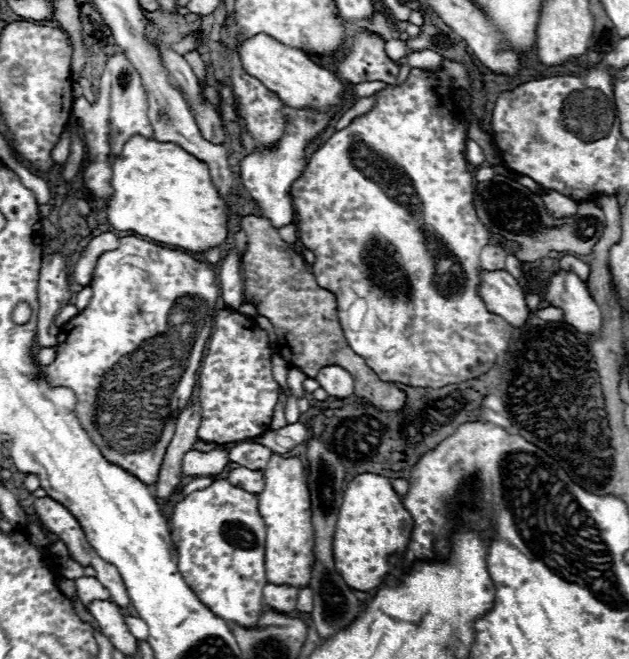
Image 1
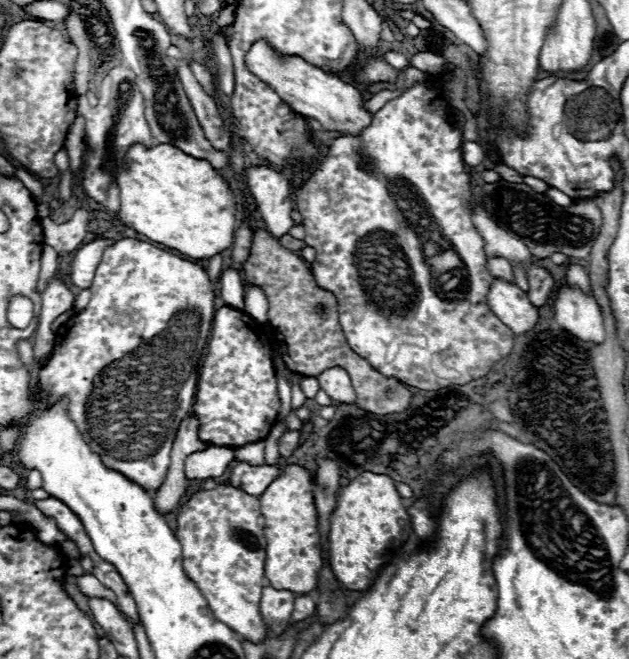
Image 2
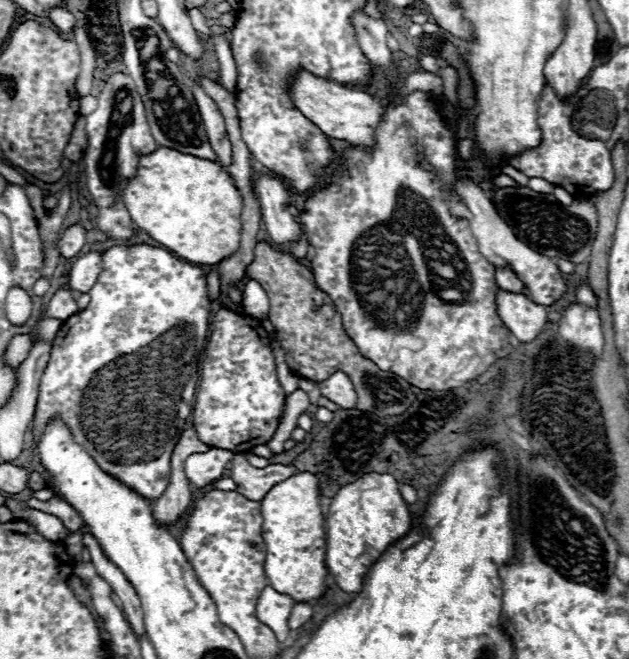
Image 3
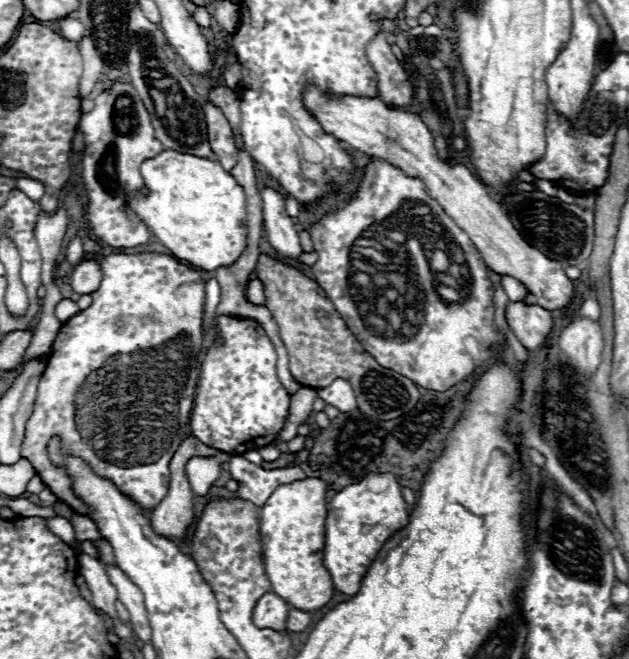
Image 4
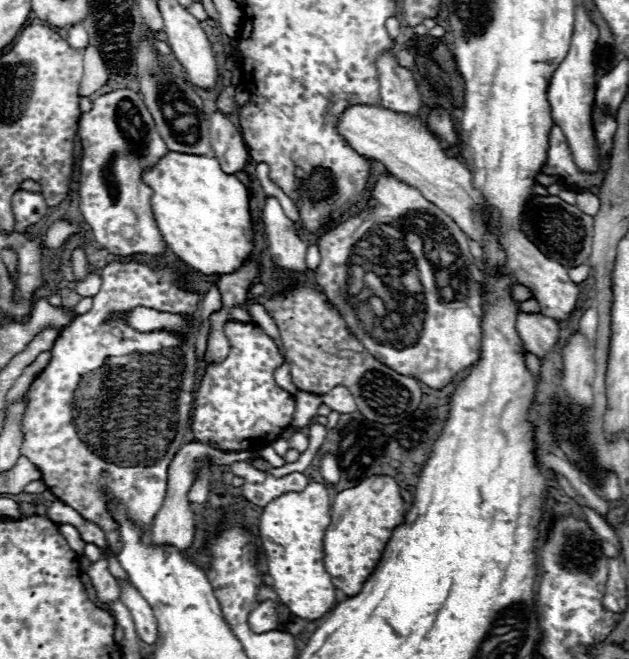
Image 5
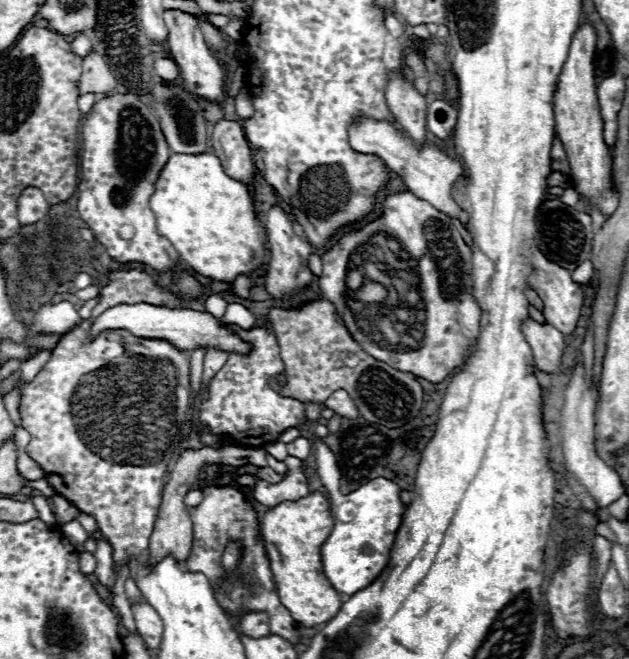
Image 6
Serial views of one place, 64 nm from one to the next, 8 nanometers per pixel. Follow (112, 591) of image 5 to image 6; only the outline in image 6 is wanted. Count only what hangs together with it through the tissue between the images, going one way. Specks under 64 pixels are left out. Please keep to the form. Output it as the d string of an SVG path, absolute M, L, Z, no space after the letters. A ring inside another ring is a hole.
M100 540L94 556L96 556L96 570L92 574L98 578L98 582L102 586L106 586L112 592L114 590L114 582L116 582L116 574L112 570L112 564L114 564L112 546L106 540Z

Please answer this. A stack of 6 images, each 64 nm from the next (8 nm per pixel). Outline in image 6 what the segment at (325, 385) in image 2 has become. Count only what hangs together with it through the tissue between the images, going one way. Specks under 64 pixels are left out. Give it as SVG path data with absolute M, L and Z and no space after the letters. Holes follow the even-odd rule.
M336 390L336 392L332 392L330 396L328 396L328 400L324 402L324 406L326 408L330 408L330 410L334 410L336 414L340 414L340 416L346 416L346 418L356 418L358 416L358 410L356 410L356 406L354 406L354 400L348 396L348 392L346 390Z

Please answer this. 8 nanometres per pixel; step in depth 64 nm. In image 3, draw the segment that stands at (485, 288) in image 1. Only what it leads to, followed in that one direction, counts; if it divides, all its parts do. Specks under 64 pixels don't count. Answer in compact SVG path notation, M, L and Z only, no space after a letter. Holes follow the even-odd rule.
M498 288L496 290L496 312L502 318L502 322L510 328L510 332L520 340L520 342L530 342L536 338L536 334L542 330L546 324L546 308L540 304L534 304L526 294L522 292L508 292Z

